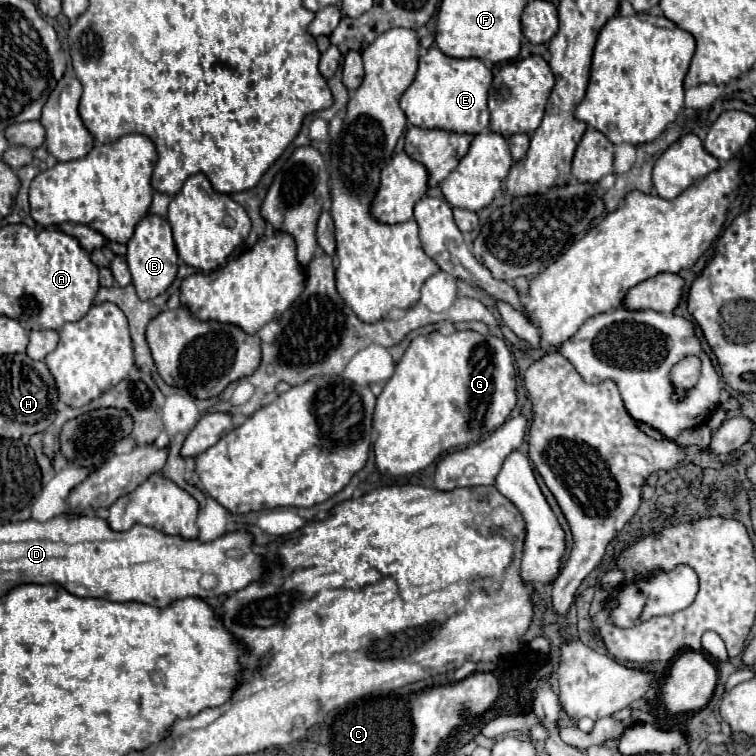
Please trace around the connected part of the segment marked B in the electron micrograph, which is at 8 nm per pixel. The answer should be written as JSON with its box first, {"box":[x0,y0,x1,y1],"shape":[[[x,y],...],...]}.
{"box":[127,214,177,300],"shape":[[[147,214],[135,228],[133,238],[127,242],[127,264],[133,278],[133,286],[141,300],[153,300],[163,294],[177,274],[177,250],[171,238],[171,226],[165,218]]]}

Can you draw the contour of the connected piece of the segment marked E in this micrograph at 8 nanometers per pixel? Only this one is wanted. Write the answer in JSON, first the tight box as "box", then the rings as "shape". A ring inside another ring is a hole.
{"box":[401,46,491,134],"shape":[[[431,46],[419,58],[419,70],[413,84],[401,96],[401,110],[409,124],[425,130],[447,130],[457,134],[481,134],[489,126],[487,94],[491,86],[491,72],[477,58],[449,58],[439,48]]]}

